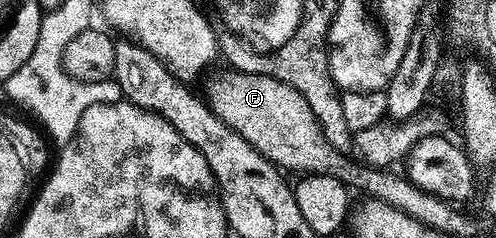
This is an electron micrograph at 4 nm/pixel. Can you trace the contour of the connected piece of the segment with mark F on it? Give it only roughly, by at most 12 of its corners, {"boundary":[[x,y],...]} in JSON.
{"boundary":[[224,67],[203,96],[296,175],[360,173],[288,82]]}

